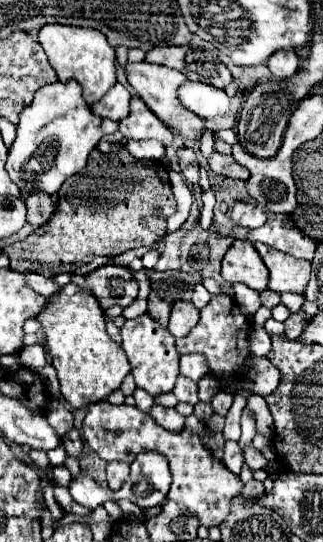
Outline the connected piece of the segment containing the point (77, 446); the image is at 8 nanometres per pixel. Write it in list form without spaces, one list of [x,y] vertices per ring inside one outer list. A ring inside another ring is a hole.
[[[73,429],[73,431],[69,431],[69,433],[65,435],[63,447],[65,447],[65,451],[67,451],[67,457],[81,459],[81,455],[83,455],[83,439],[81,439],[81,435],[77,433],[77,429]]]

